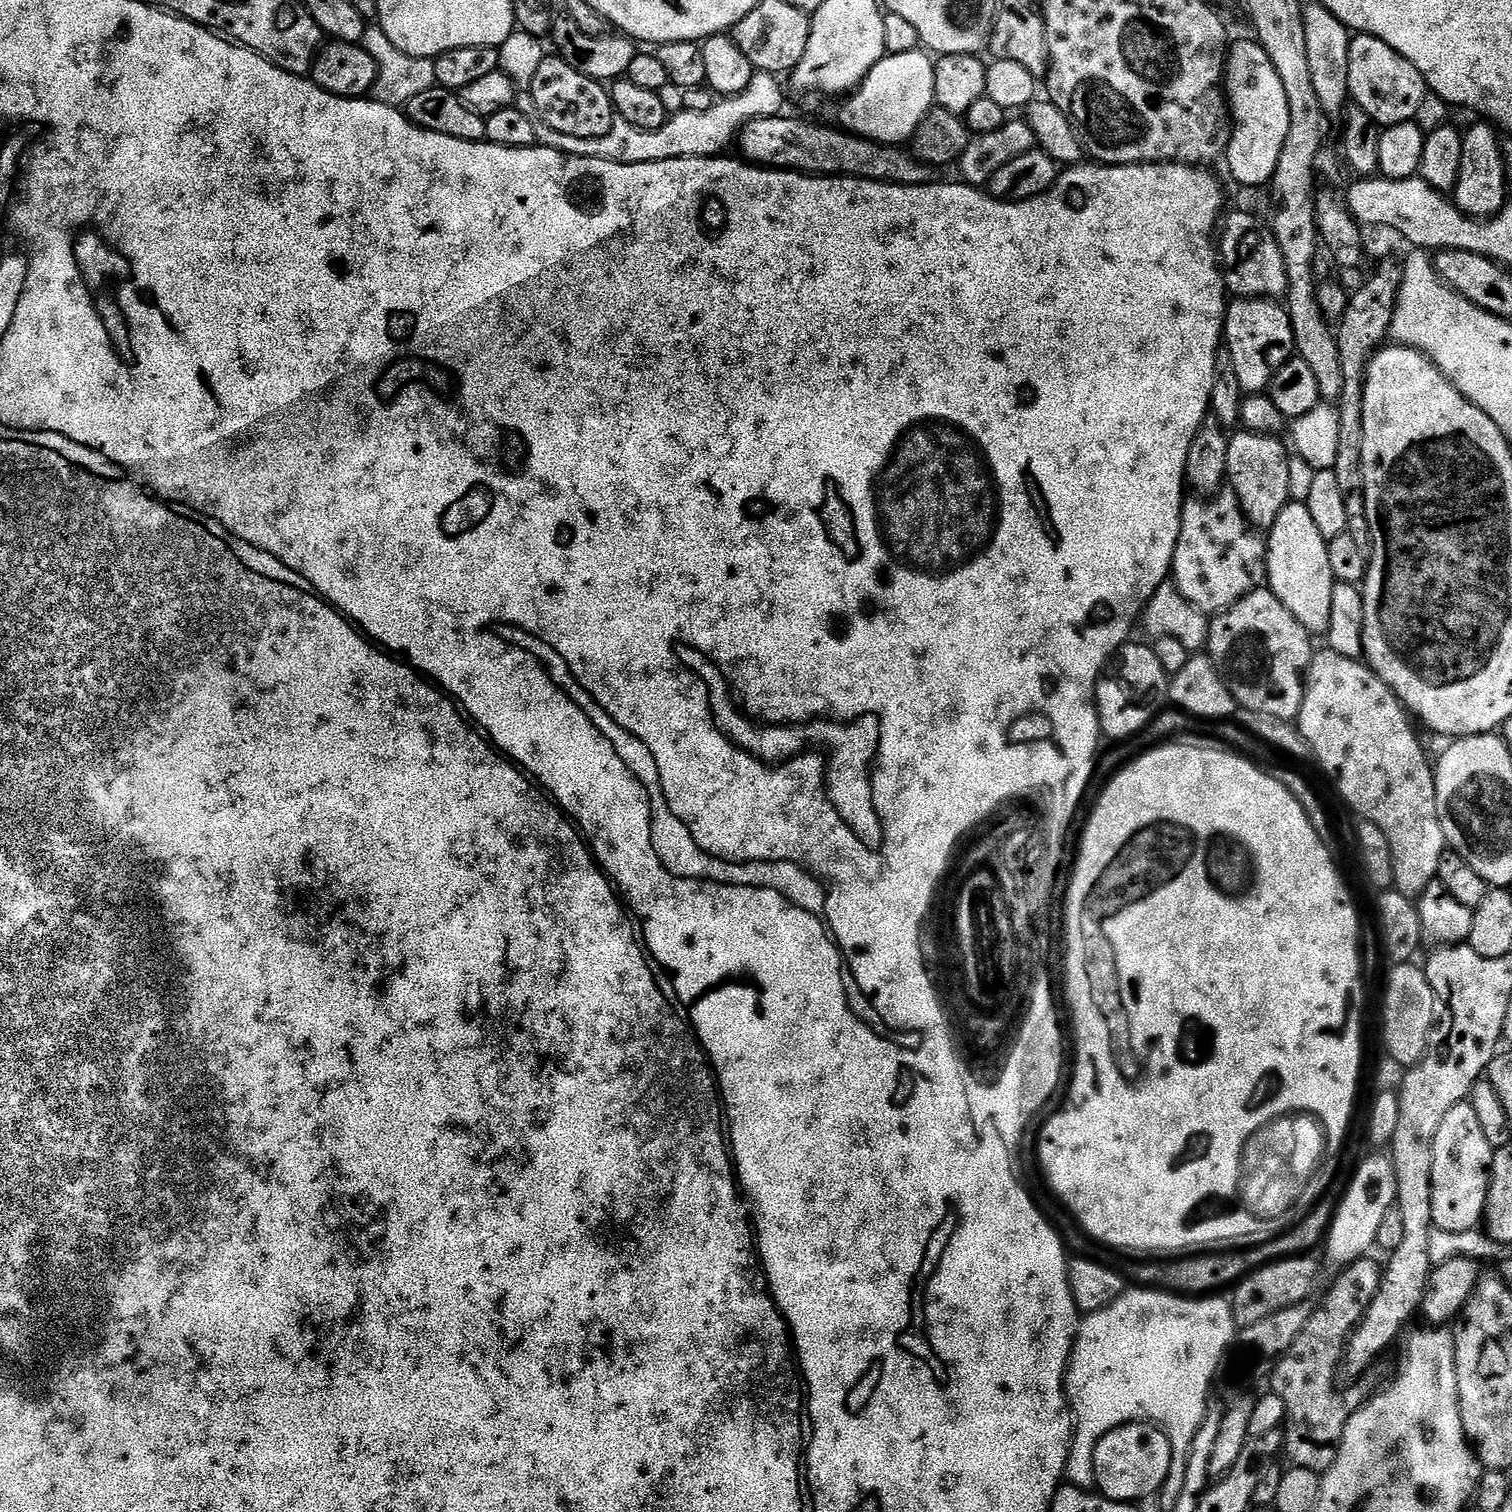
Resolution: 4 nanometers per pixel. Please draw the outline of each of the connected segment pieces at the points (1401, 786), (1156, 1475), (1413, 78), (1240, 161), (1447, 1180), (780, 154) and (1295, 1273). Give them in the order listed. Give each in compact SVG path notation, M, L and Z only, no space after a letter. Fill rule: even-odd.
M1324 646L1313 651L1304 678L1304 697L1295 727L1306 738L1309 753L1324 767L1324 772L1336 783L1340 796L1357 812L1360 820L1369 820L1386 834L1394 862L1394 888L1403 896L1419 898L1422 890L1436 879L1438 862L1446 851L1442 822L1438 818L1436 774L1433 763L1412 729L1413 721L1390 686L1374 674L1363 659L1351 660Z
M1131 1421L1099 1440L1094 1452L1094 1466L1101 1495L1120 1503L1137 1503L1163 1489L1172 1471L1172 1447L1163 1429L1147 1421Z
M1356 34L1348 41L1348 94L1351 103L1360 108L1377 126L1406 124L1417 119L1426 97L1426 85L1422 74L1406 58L1402 58L1386 42L1373 36Z
M1255 39L1240 40L1231 45L1224 66L1223 87L1230 113L1232 141L1228 143L1226 161L1228 172L1244 188L1260 188L1271 181L1274 170L1278 170L1278 158L1282 154L1282 146L1286 146L1286 138L1290 134L1290 102L1286 102L1286 90L1282 86L1282 78L1278 78L1278 70L1274 70L1274 62L1266 54L1266 50Z
M1462 1103L1454 1106L1446 1118L1442 1118L1442 1126L1438 1126L1438 1134L1434 1134L1434 1170L1432 1171L1432 1223L1435 1227L1447 1232L1469 1232L1472 1228L1480 1228L1484 1218L1484 1207L1488 1205L1488 1181L1492 1171L1494 1149L1486 1142L1486 1134L1482 1134L1482 1125L1474 1114L1474 1106Z
M788 114L752 120L741 130L738 148L739 144L739 155L747 163L759 164L762 168L782 168L786 172L802 172L806 176L853 176L855 180L902 186L930 184L934 180L933 169L903 147L879 144L836 126L827 128L824 124L791 120Z
M1311 1255L1290 1256L1248 1273L1230 1292L1232 1313L1237 1325L1249 1328L1254 1326L1254 1322L1262 1322L1262 1318L1270 1318L1270 1314L1278 1314L1278 1310L1305 1303L1308 1295L1315 1290L1316 1279L1320 1276L1320 1268L1312 1259Z

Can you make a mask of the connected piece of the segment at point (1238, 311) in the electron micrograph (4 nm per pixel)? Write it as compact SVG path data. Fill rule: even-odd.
M1236 298L1227 305L1222 340L1230 350L1230 358L1234 358L1234 374L1238 374L1238 382L1245 394L1263 393L1276 371L1287 360L1293 359L1296 352L1296 339L1287 307L1263 298Z

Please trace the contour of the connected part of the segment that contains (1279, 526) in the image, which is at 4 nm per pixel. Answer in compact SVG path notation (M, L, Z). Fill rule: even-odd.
M1289 502L1278 514L1274 526L1267 533L1268 574L1267 587L1302 622L1310 634L1327 633L1330 626L1330 601L1334 598L1334 586L1338 581L1330 570L1328 541L1318 534L1318 526L1310 514L1307 503Z

